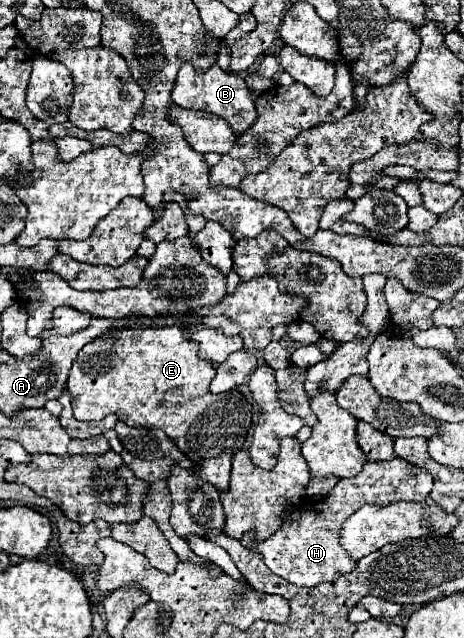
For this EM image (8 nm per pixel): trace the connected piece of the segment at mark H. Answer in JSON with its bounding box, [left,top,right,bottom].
[241,458,433,586]

